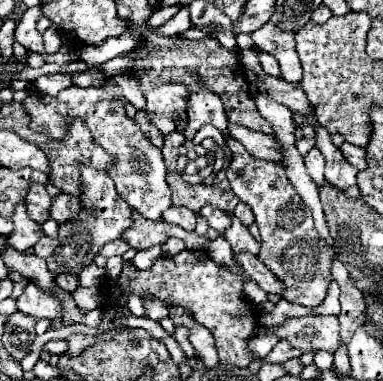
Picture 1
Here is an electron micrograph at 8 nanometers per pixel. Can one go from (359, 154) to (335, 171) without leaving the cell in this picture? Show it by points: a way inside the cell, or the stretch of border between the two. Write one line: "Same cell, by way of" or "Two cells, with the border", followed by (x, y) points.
Two cells, with the border (340, 149), (342, 151), (342, 154), (344, 155), (344, 158), (353, 167), (356, 167), (357, 171)

